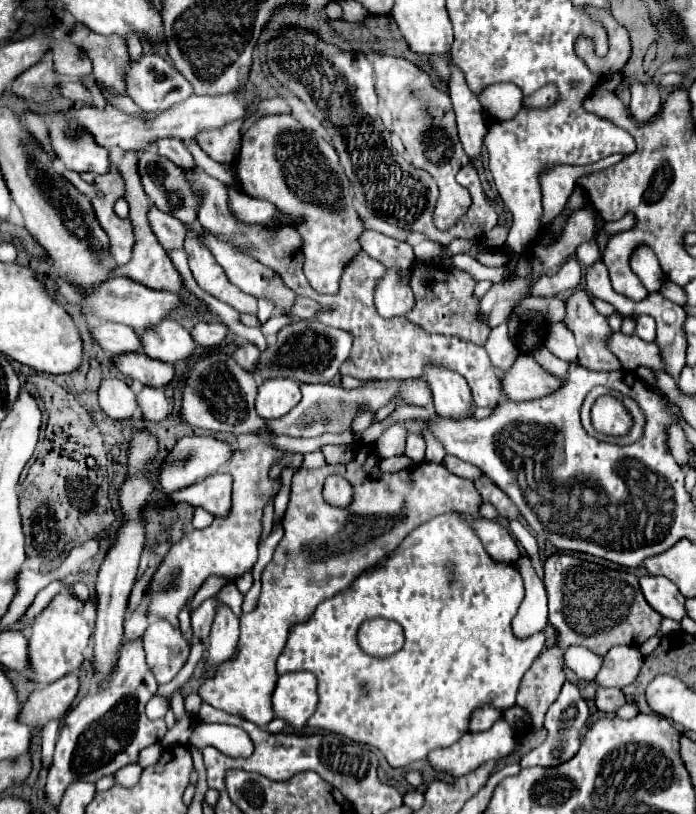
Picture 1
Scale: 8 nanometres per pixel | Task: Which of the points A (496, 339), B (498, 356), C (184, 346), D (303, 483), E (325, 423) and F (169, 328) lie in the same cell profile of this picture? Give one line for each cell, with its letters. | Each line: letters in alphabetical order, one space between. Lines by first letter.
A B
C F
D
E

